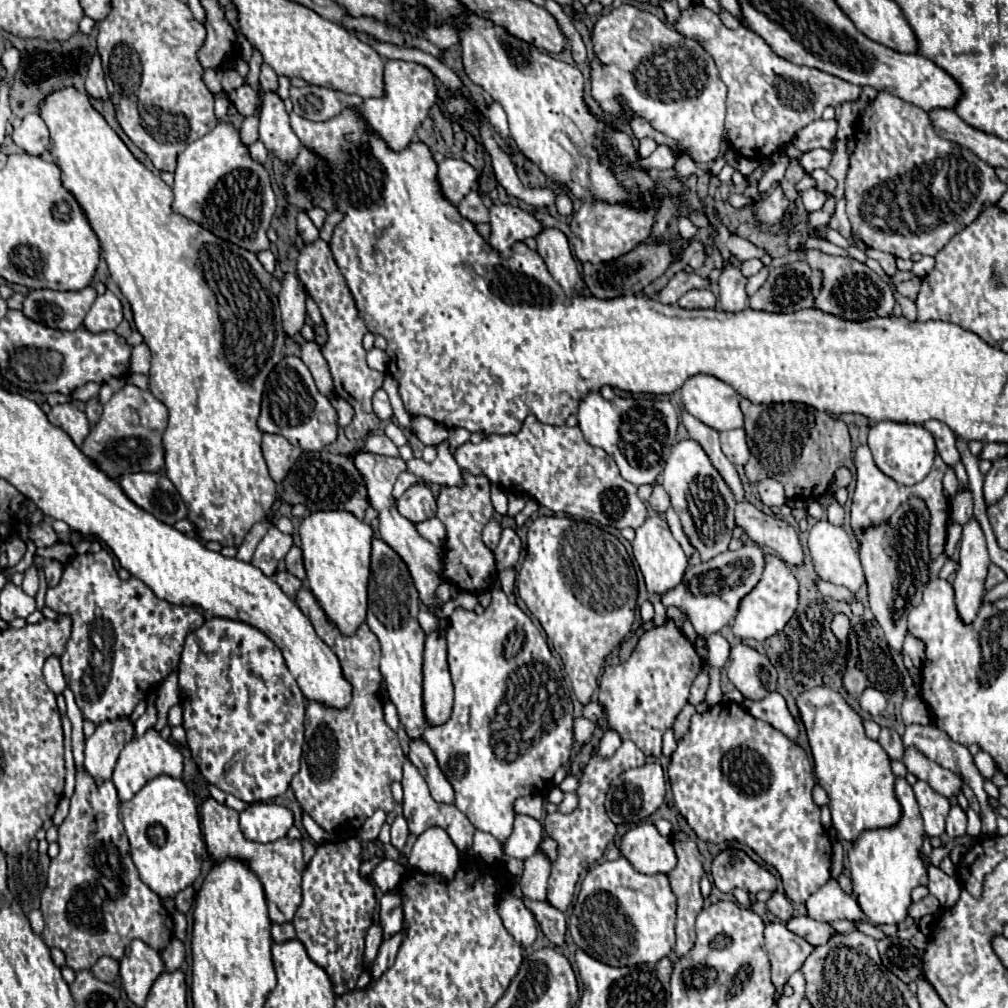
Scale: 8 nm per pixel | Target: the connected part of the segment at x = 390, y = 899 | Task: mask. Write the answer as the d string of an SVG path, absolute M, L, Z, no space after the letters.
M384 894L380 900L380 926L384 938L396 934L402 926L402 894Z

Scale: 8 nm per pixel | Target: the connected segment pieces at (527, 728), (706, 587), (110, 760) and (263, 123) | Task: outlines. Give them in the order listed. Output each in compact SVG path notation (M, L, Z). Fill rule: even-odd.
M500 590L492 592L492 604L484 610L484 616L478 616L476 612L464 610L464 608L456 608L450 616L450 628L446 632L446 640L448 640L448 666L450 666L450 674L452 674L452 682L454 682L454 708L450 718L444 724L438 726L428 726L422 734L422 740L428 742L428 746L434 750L434 756L440 764L440 770L444 772L444 776L448 778L448 782L452 784L454 792L456 792L456 806L458 810L462 810L468 820L472 822L474 828L492 834L500 844L506 842L506 838L510 838L510 830L514 828L514 802L522 796L530 796L536 794L538 790L542 790L554 776L554 772L560 766L566 766L570 760L570 752L572 752L572 744L574 744L574 710L572 710L572 700L570 700L570 690L564 684L564 676L562 670L558 666L558 662L554 660L554 656L550 654L550 648L546 644L546 640L542 638L542 634L538 632L538 628L532 624L532 620L512 602L508 602L506 594Z
M748 542L736 552L728 550L718 554L710 562L690 566L682 582L674 590L670 590L670 594L662 594L662 604L682 608L688 614L696 634L710 636L712 632L718 632L720 628L734 622L738 602L742 602L742 598L750 594L750 590L754 590L754 586L758 584L758 578L762 578L762 566L766 566L764 550L760 546L754 546L754 542Z
M130 718L104 722L86 740L86 760L84 770L94 778L94 782L106 782L112 778L118 754L124 744L134 738L134 724Z
M266 92L260 112L260 140L282 162L292 162L300 150L300 140L290 128L288 112L278 92Z

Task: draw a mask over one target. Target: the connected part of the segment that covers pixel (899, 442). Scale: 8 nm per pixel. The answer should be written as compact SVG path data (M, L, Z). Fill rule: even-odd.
M878 422L868 432L868 446L872 450L876 466L890 478L900 484L918 484L926 478L934 464L936 444L934 436L924 426L914 424L898 424L898 422Z

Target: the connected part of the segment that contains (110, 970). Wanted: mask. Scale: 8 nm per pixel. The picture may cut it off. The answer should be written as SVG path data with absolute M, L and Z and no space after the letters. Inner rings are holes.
M102 956L94 966L92 966L92 974L98 978L98 980L104 980L104 982L114 982L116 976L120 972L120 966L114 958L110 956Z

